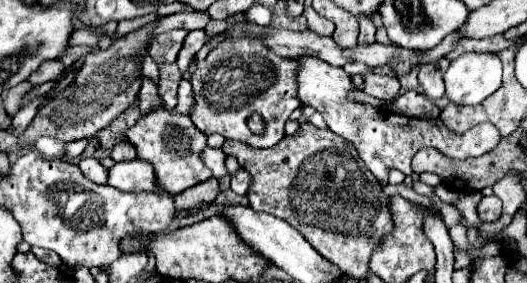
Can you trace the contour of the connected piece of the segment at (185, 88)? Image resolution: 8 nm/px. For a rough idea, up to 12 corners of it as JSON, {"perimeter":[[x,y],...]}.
{"perimeter":[[188,79],[178,85],[178,109],[190,115],[192,85]]}

